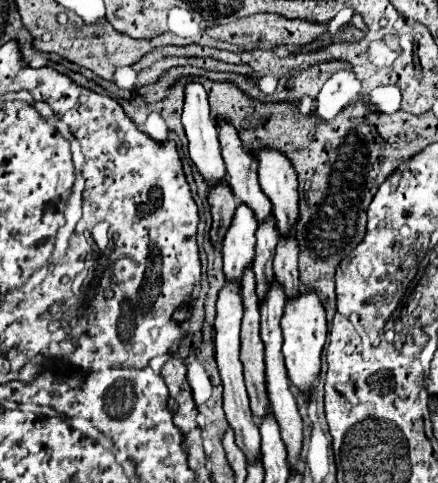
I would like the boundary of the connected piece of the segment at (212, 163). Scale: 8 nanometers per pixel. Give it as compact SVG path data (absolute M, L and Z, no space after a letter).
M188 80L184 86L184 112L182 112L182 124L188 136L188 152L192 162L196 164L196 168L202 172L202 176L206 178L208 184L216 184L226 176L226 168L224 168L224 160L220 156L220 144L218 144L218 126L210 116L210 104L208 104L208 96L206 90L200 82L196 80Z

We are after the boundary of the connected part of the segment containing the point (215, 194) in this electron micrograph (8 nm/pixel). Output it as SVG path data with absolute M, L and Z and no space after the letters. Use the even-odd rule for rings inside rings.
M224 178L224 184L216 184L216 188L208 190L208 202L210 202L210 212L212 212L212 230L210 238L216 248L220 248L222 238L230 226L232 214L236 210L238 200L232 196L232 190Z

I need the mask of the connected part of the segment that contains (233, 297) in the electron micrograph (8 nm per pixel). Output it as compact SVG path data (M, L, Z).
M224 284L222 290L218 292L218 300L216 300L216 320L214 320L214 344L216 344L216 362L218 362L218 370L222 376L222 386L224 386L224 412L228 418L228 424L232 426L234 434L236 434L236 444L238 448L246 454L246 460L252 462L258 458L260 454L260 432L258 432L258 424L250 412L248 406L248 394L246 394L246 386L244 386L244 376L242 376L242 362L240 362L240 322L242 322L242 304L240 304L240 288L236 288L236 284Z

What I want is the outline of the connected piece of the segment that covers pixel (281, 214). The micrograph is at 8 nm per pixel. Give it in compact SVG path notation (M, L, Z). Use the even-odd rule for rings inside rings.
M260 148L260 152L256 152L256 160L260 186L272 202L278 232L288 234L298 220L296 170L288 156L284 156L284 152L276 152L276 148Z

